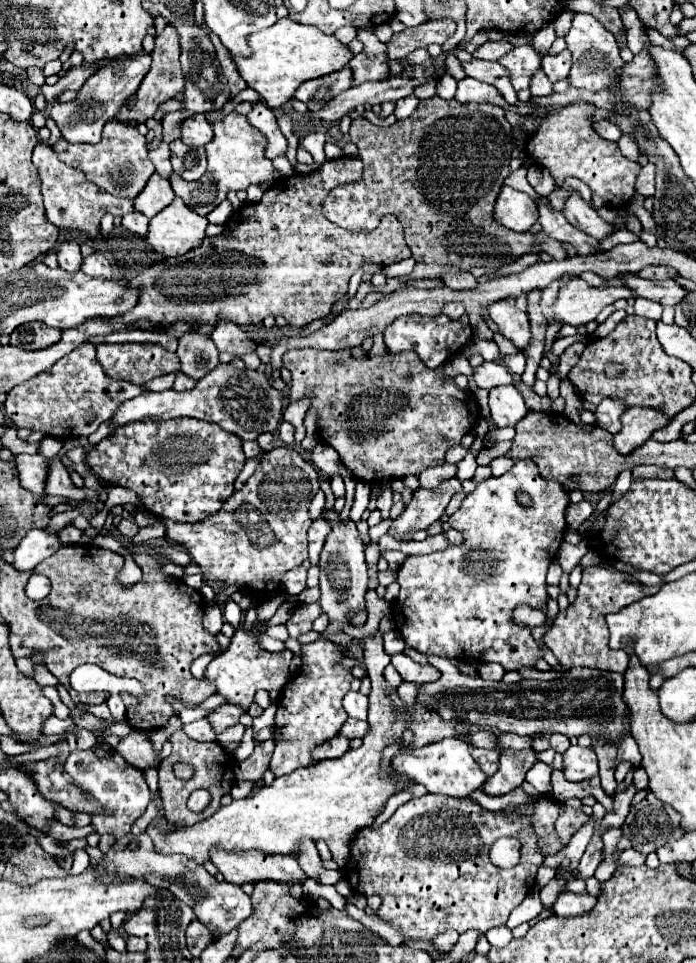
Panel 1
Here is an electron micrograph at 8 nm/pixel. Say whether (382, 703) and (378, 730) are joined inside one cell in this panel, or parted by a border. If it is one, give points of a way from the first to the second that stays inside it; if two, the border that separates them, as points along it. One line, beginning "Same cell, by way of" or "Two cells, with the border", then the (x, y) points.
Same cell, by way of (386, 718)

